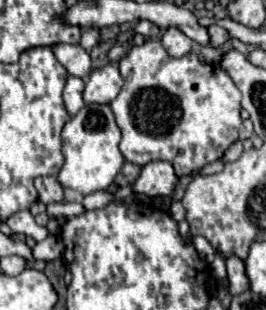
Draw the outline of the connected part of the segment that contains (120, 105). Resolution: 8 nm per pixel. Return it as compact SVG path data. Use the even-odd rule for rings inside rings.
M146 39L142 45L132 45L132 49L120 59L118 69L124 79L124 87L118 97L110 103L118 127L122 131L120 151L126 161L134 165L146 165L150 161L162 159L174 165L178 177L190 175L204 165L220 159L224 151L238 141L240 119L240 91L234 81L214 63L202 63L196 53L184 55L180 59L170 57L162 43L156 39Z

